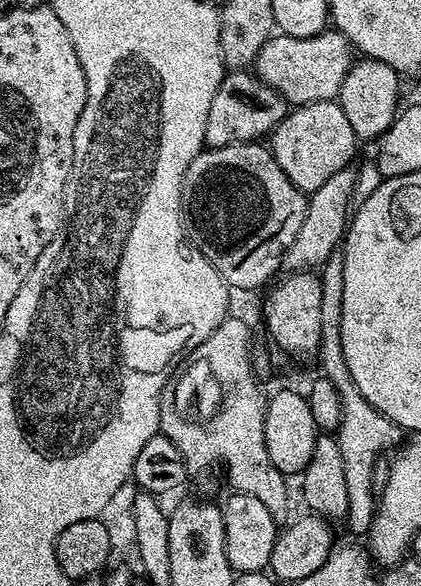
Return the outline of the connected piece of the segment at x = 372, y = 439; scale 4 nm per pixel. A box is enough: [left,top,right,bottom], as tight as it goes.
[334,376,405,536]

